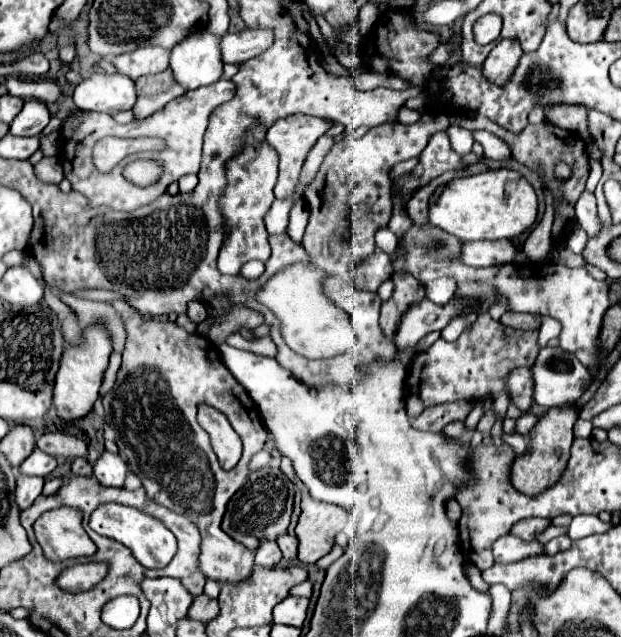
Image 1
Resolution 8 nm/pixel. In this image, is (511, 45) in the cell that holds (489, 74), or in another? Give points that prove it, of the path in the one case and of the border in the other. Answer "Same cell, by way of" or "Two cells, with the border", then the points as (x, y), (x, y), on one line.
Same cell, by way of (504, 58)

